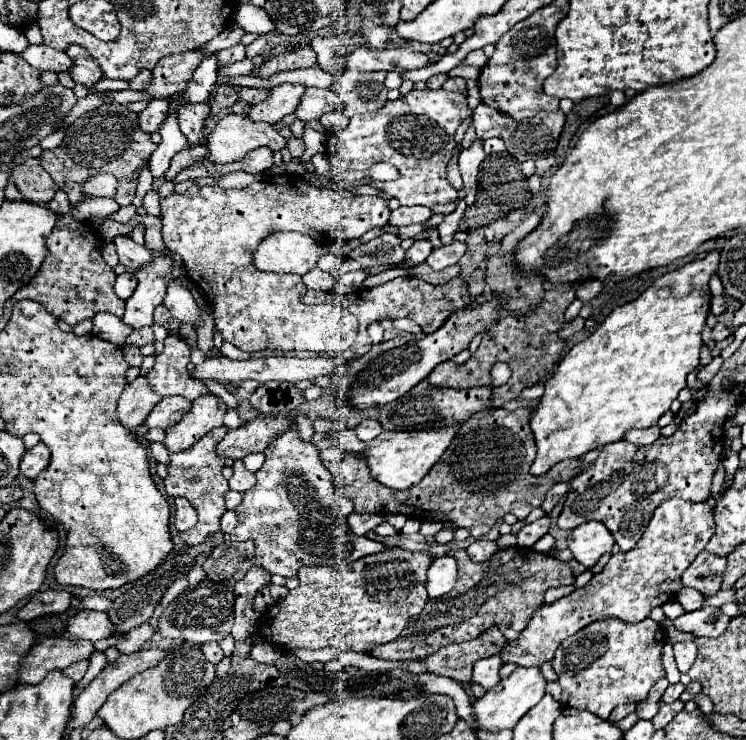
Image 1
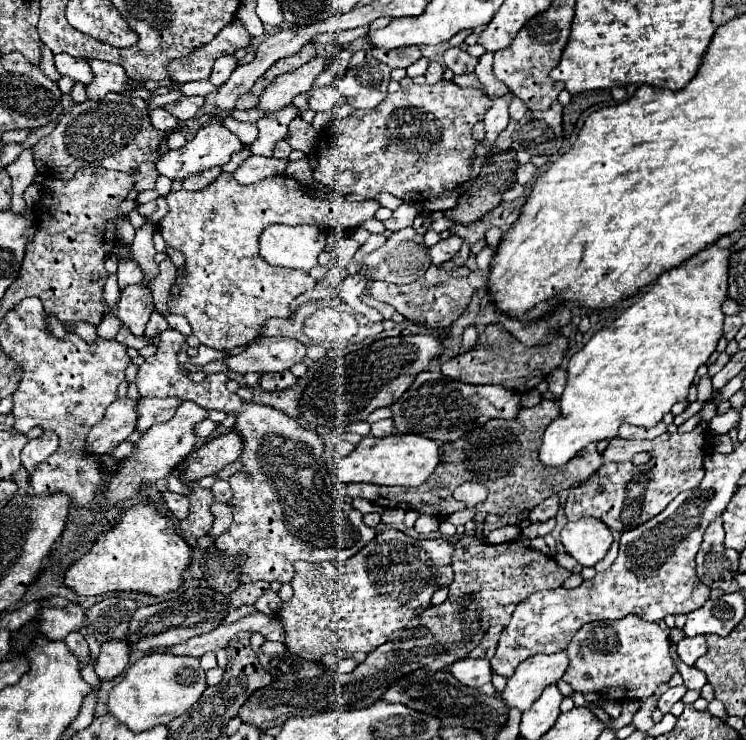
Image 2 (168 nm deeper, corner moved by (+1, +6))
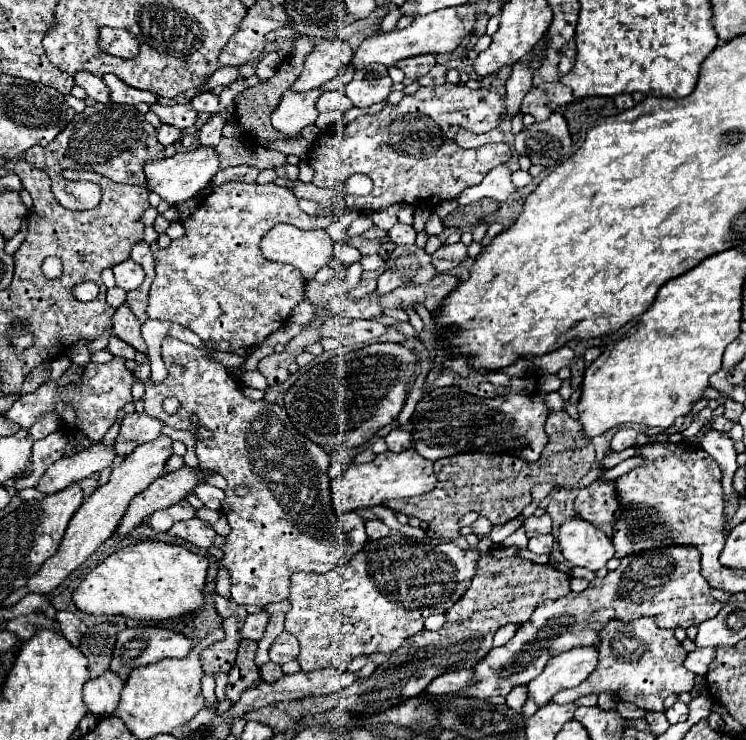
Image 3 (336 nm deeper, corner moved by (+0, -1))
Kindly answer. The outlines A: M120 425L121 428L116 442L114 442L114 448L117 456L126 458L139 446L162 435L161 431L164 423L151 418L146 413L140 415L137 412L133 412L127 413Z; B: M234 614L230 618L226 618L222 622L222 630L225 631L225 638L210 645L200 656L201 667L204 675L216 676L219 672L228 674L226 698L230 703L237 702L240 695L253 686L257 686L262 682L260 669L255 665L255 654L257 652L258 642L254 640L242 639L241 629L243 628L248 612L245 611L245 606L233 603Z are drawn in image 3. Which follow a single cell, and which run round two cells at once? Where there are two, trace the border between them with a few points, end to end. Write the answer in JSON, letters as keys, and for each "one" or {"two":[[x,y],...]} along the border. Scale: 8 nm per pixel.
{"A":"one","B":{"two":[[242,639],[239,642],[234,663],[228,671],[229,674]]}}

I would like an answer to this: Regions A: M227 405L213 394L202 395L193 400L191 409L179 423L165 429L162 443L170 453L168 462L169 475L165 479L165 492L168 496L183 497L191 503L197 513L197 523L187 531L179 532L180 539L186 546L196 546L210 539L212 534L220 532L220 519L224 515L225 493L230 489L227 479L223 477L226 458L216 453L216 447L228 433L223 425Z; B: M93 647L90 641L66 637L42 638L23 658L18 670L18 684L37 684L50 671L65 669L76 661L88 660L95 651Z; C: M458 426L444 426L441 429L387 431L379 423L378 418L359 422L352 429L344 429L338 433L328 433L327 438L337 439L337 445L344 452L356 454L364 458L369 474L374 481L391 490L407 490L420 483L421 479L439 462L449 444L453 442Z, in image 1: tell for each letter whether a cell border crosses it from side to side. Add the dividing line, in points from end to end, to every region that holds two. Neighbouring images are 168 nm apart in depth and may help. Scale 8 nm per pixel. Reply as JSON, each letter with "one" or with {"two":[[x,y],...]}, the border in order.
{"A":{"two":[[223,426],[211,429],[189,448],[170,454]]},"B":"one","C":{"two":[[383,429],[370,441],[361,440],[354,433],[354,430]]}}

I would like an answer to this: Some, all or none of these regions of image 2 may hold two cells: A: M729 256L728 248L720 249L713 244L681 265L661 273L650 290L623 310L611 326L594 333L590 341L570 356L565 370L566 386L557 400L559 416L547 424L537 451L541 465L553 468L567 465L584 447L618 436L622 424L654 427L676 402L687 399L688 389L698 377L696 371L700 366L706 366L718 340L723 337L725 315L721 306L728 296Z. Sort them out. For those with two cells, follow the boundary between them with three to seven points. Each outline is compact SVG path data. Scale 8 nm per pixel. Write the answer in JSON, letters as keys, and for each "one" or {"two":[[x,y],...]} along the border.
{"A":"one"}

